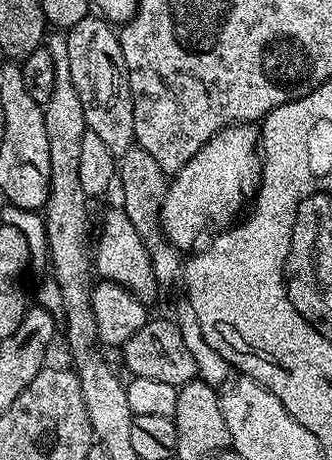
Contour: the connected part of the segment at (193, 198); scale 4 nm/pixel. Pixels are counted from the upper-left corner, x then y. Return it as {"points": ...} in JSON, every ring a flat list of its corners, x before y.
{"points":[[254,125,226,126,199,149,193,160,174,171,159,213,159,229,164,239,180,252,191,252,200,245,199,237,206,232,211,218,215,218,216,231,228,229,230,218,242,208,243,201,254,199,257,193,260,150,261,134]]}

